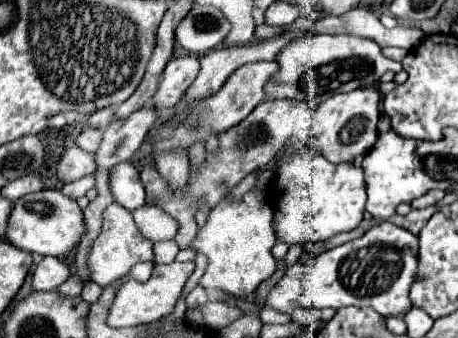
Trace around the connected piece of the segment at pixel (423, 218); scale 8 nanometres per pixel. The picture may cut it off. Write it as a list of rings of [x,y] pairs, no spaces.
[[[431,206],[431,208],[423,208],[423,210],[411,210],[409,216],[395,216],[391,218],[391,222],[407,228],[409,232],[413,234],[419,234],[421,228],[429,222],[429,218],[437,212],[437,206]]]

